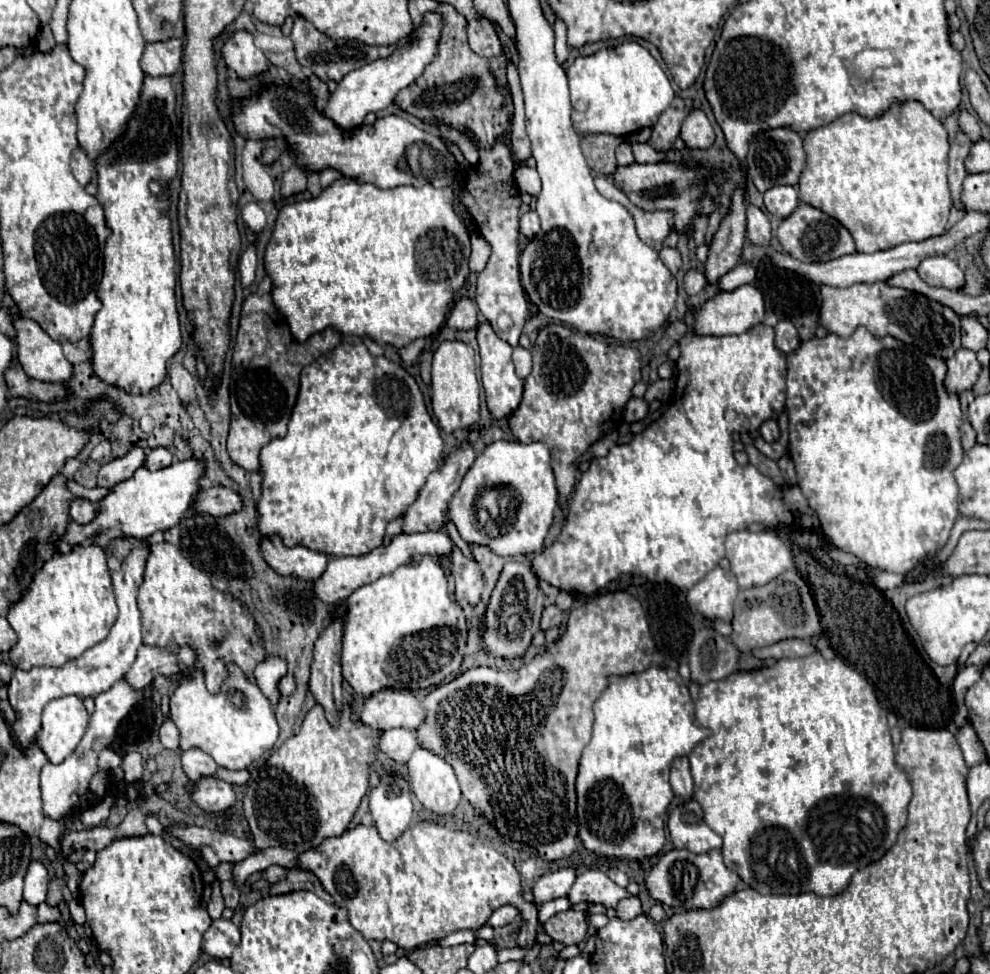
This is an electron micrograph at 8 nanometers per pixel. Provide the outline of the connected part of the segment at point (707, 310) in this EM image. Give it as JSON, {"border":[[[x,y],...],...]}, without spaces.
{"border":[[[747,284],[737,288],[737,292],[721,292],[721,296],[707,300],[695,314],[695,332],[711,336],[743,334],[761,324],[763,316],[763,294],[755,286]]]}

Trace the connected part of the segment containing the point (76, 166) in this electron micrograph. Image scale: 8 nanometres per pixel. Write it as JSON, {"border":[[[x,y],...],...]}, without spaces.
{"border":[[[75,148],[75,150],[73,150],[71,170],[73,170],[73,176],[77,178],[77,182],[83,184],[83,186],[85,186],[85,184],[93,178],[93,174],[95,174],[95,166],[93,166],[93,162],[85,156],[85,152],[83,152],[81,148]]]}

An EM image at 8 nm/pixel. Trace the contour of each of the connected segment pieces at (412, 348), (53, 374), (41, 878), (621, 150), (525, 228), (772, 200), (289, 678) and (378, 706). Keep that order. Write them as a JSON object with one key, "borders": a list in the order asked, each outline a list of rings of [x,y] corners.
{"borders":[[[[415,340],[415,342],[411,342],[409,346],[399,348],[397,354],[399,354],[399,358],[403,360],[403,364],[413,366],[413,364],[419,364],[419,354],[421,354],[421,350],[423,350],[423,340]]],[[[29,318],[15,320],[17,328],[17,360],[25,374],[41,382],[61,382],[65,384],[73,376],[73,364],[63,356],[59,342]]],[[[31,862],[25,874],[23,900],[31,906],[39,906],[41,902],[45,902],[45,894],[47,894],[47,870],[41,862]]],[[[621,142],[619,148],[617,148],[617,164],[619,166],[629,166],[633,164],[633,154],[631,154],[631,146],[627,142]]],[[[529,210],[529,212],[525,212],[521,216],[521,230],[519,232],[525,234],[527,238],[533,238],[539,232],[539,216],[537,216],[537,212]]],[[[777,186],[765,192],[765,208],[779,220],[791,216],[797,206],[799,206],[799,198],[793,186]]],[[[287,673],[287,675],[279,681],[278,688],[282,697],[290,695],[296,688],[293,674]]],[[[385,688],[369,696],[361,710],[361,722],[373,730],[407,728],[415,730],[423,724],[425,712],[421,712],[419,698],[409,690]]]]}

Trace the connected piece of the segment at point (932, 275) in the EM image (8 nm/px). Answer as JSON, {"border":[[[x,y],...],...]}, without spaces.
{"border":[[[933,256],[923,260],[917,272],[929,286],[945,286],[949,290],[959,290],[965,286],[965,270],[961,270],[957,262],[949,260],[947,256]]]}

